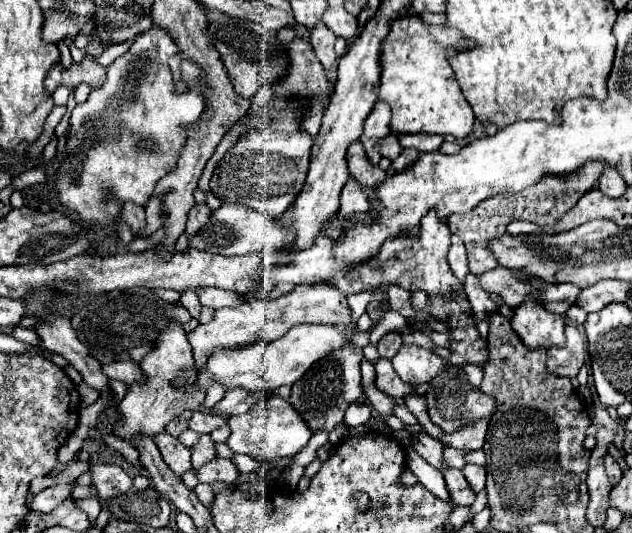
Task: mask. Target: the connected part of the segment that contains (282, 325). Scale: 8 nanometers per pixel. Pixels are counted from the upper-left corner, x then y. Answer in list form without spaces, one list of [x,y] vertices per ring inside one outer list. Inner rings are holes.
[[[312,283],[312,285],[296,285],[294,291],[288,295],[270,301],[270,299],[256,299],[242,303],[238,307],[230,309],[216,309],[214,319],[210,323],[198,325],[188,333],[188,343],[192,347],[194,359],[198,367],[204,367],[208,357],[216,349],[236,349],[236,347],[246,347],[256,341],[274,341],[282,337],[292,325],[302,325],[302,323],[320,323],[320,325],[346,325],[354,327],[354,331],[360,331],[350,317],[350,309],[346,303],[346,295],[338,291],[332,283]]]

